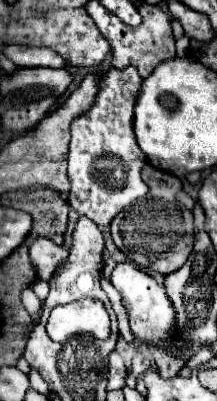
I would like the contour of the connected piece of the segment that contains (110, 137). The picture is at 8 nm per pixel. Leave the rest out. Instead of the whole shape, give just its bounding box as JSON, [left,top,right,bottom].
[68,66,148,226]

